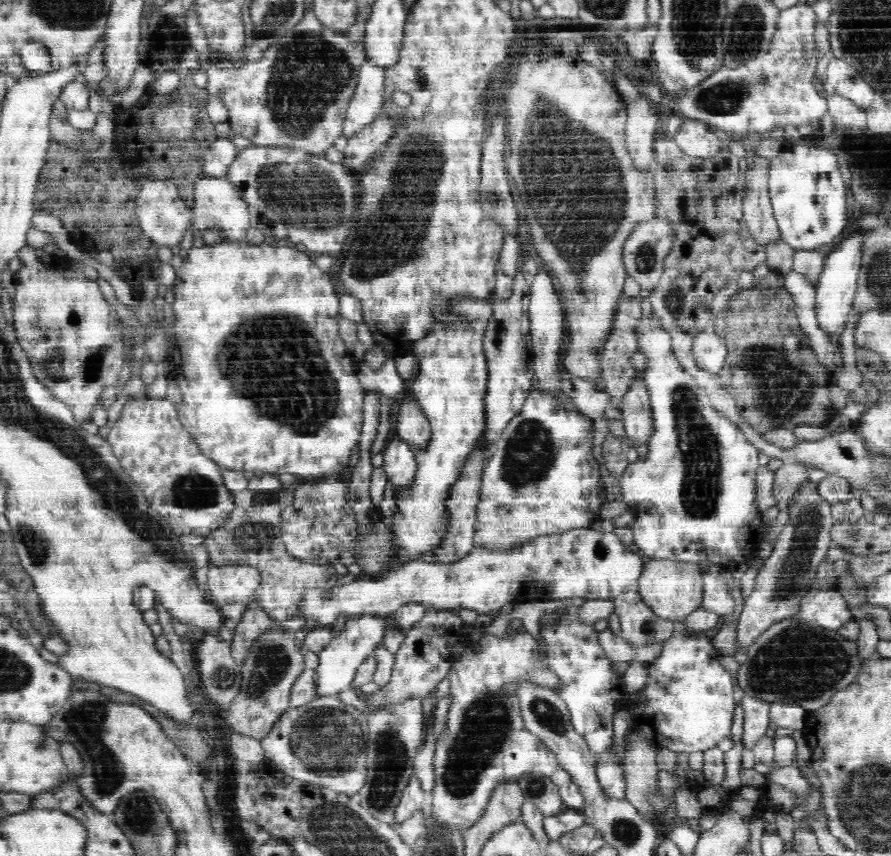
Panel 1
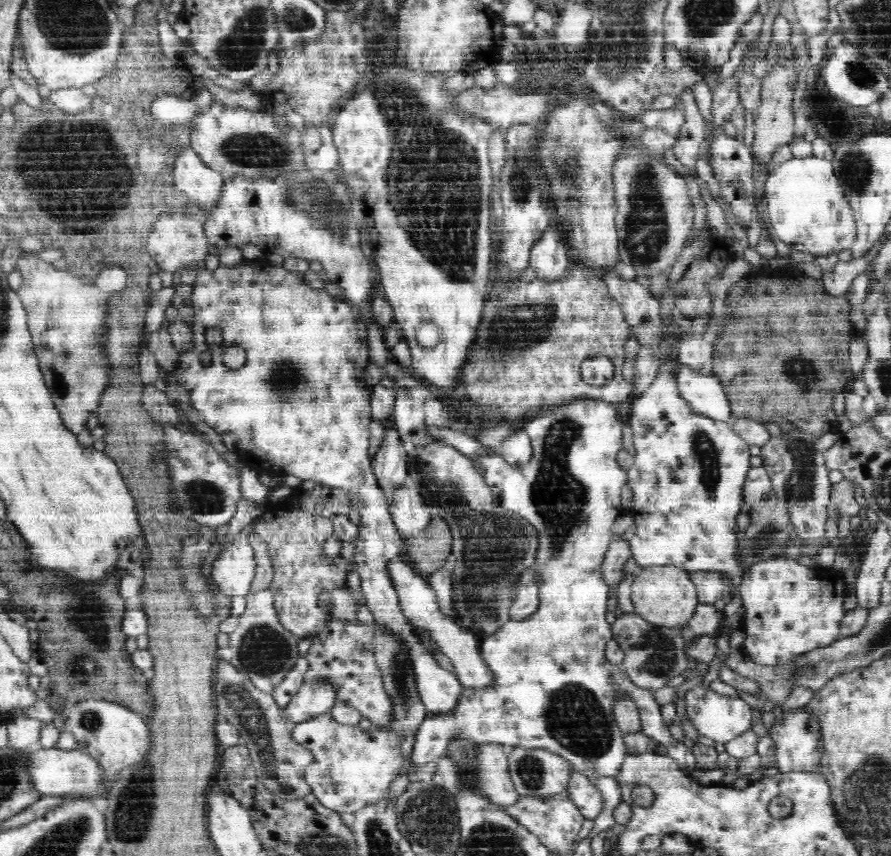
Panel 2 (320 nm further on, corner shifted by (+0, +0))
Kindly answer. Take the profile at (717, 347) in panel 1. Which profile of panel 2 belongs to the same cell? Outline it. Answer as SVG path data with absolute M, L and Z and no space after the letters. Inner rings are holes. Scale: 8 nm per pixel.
M679 363L676 378L680 394L695 408L714 420L726 421L731 415L731 404L722 381L711 372L693 369Z

